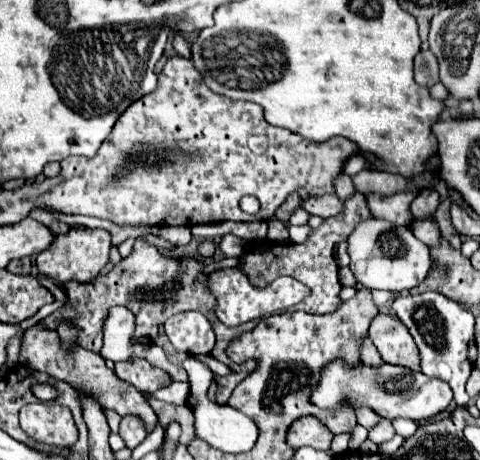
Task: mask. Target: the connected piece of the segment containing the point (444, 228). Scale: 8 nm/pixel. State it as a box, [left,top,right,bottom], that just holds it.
[433,194,462,250]

